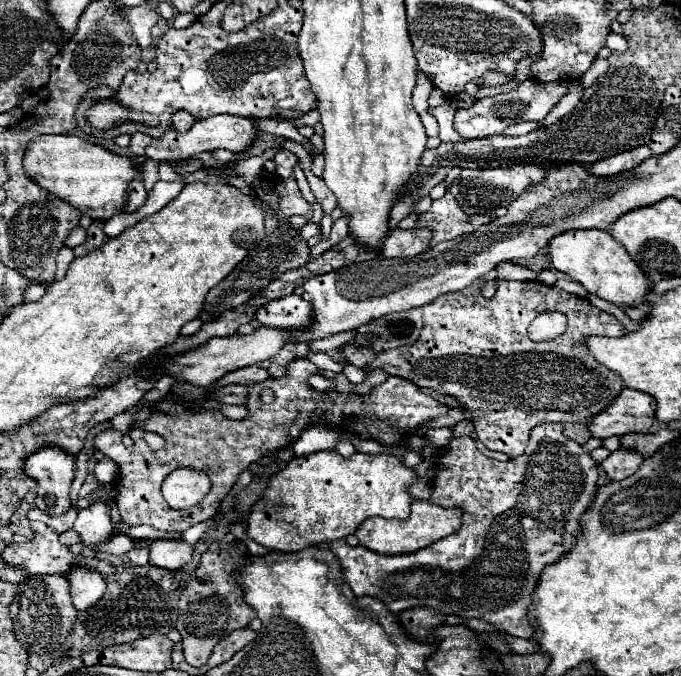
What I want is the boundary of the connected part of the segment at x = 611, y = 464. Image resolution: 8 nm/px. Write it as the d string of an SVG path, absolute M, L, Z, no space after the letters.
M617 449L601 465L611 481L623 481L639 469L641 461L643 461L643 457L639 453L629 453L625 449Z

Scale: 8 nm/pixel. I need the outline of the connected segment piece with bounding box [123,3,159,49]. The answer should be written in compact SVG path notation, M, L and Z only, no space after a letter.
M143 3L143 5L137 5L137 7L125 7L123 17L131 25L131 29L133 29L135 37L139 41L139 47L149 49L151 47L151 27L159 19L155 9L149 3Z

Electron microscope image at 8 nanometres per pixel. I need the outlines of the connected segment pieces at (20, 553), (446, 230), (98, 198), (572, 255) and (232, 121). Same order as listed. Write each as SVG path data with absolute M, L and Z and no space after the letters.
M33 521L31 529L35 531L35 537L31 541L25 543L11 543L7 545L5 553L3 553L3 563L11 565L11 567L21 567L23 571L31 573L31 575L45 575L45 573L61 573L67 575L67 571L75 565L75 563L83 563L89 569L95 569L97 573L101 573L103 577L109 577L109 573L113 573L113 565L105 563L105 561L97 561L93 557L85 557L85 555L73 555L69 551L69 547L59 543L59 535L55 533L53 527L41 523L41 521Z
M447 191L441 199L433 201L427 213L419 215L417 229L431 229L431 247L435 247L441 241L475 233L481 225L487 225L489 221L489 215L467 215L459 207L457 199Z
M39 135L31 139L25 147L23 167L33 183L81 213L87 213L95 221L107 221L123 209L127 203L129 181L139 173L129 157L113 155L75 135Z
M601 229L561 233L561 237L555 237L553 243L547 245L547 249L553 267L577 279L589 293L617 307L641 307L647 303L647 295L651 293L653 283L643 273L643 269L629 257L627 249L611 237L611 233Z
M213 115L203 121L197 121L191 131L187 133L175 133L169 129L159 139L153 139L153 143L147 147L147 155L155 161L181 161L189 159L193 155L199 155L203 151L215 151L215 149L227 149L227 151L245 151L255 141L255 121L247 117L235 117L235 115Z

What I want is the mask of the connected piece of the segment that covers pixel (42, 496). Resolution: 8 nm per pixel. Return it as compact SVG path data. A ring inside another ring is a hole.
M45 445L27 457L23 467L39 467L39 509L47 515L61 515L71 507L69 487L75 479L75 455L57 445Z

